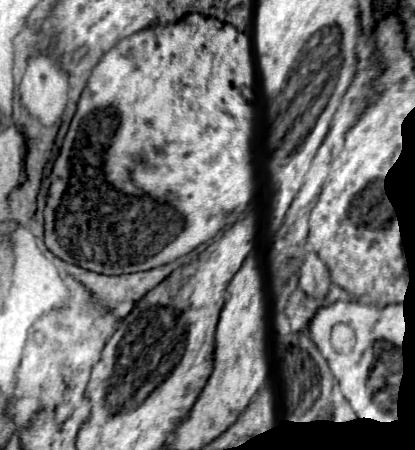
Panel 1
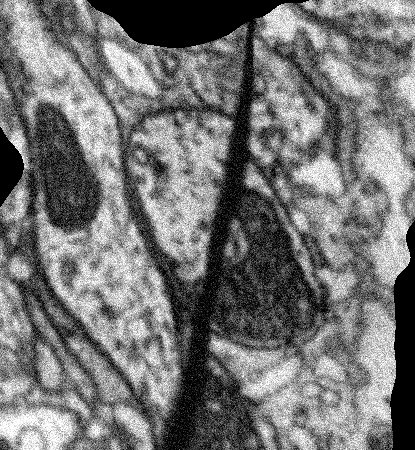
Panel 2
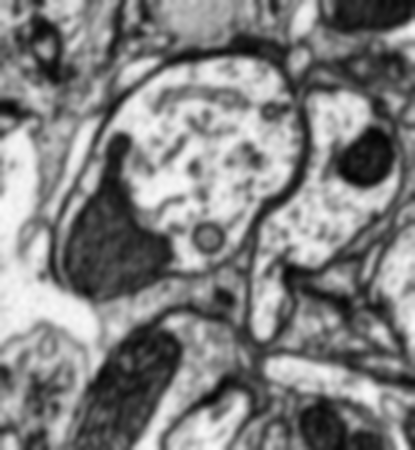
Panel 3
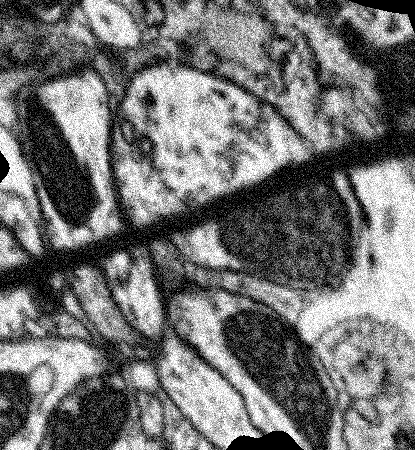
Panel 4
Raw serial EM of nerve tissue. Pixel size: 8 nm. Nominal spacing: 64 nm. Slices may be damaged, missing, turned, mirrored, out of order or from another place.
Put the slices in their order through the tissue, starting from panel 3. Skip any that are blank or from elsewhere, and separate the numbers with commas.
3, 4, 2, 1

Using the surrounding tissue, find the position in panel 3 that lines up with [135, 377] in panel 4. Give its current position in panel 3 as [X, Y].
[289, 395]

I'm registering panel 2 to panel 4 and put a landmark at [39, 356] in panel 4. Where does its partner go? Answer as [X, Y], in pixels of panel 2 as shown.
[31, 425]

